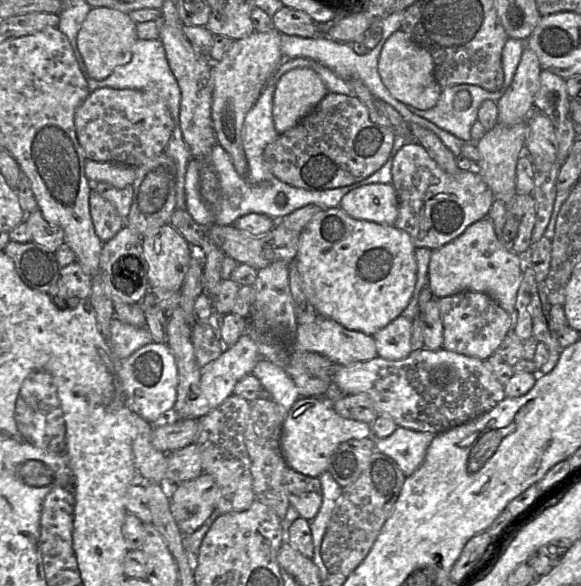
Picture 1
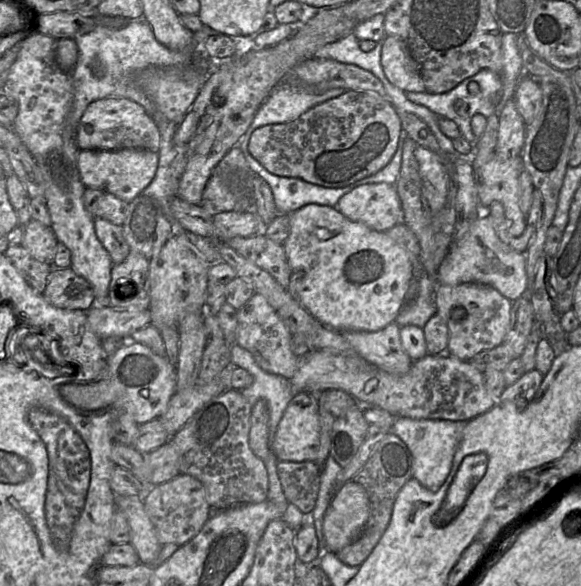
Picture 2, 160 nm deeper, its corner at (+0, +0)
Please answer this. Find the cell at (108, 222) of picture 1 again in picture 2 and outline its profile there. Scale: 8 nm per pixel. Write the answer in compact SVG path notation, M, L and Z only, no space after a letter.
M94 218L95 233L112 263L119 264L128 257L130 248L124 238L122 225L115 225L102 219Z

